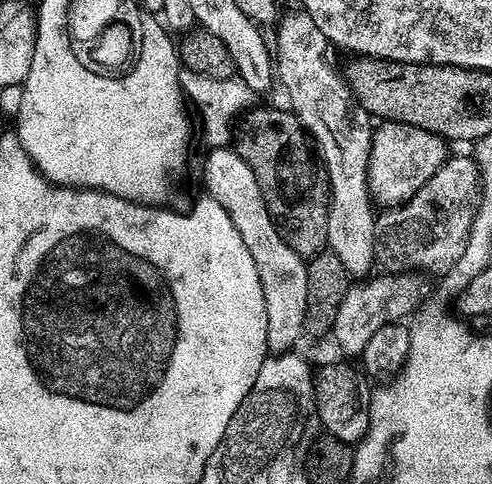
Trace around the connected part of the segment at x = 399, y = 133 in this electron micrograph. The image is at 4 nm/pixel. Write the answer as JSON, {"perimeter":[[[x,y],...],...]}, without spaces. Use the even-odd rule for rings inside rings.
{"perimeter":[[[385,120],[375,125],[370,146],[370,162],[368,163],[368,192],[373,201],[381,209],[399,208],[438,170],[446,159],[446,141],[443,136],[430,134],[430,130],[422,130],[418,126],[410,126],[406,122]]]}

